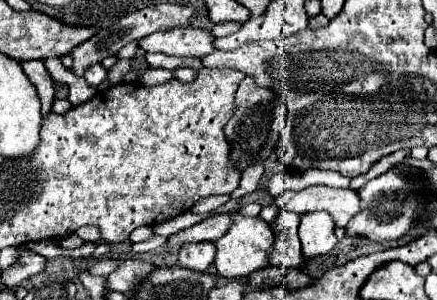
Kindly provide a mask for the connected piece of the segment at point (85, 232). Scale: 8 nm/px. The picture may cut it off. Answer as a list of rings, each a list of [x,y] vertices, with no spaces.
[[[82,226],[76,234],[86,242],[98,242],[100,240],[100,228],[98,226]]]

